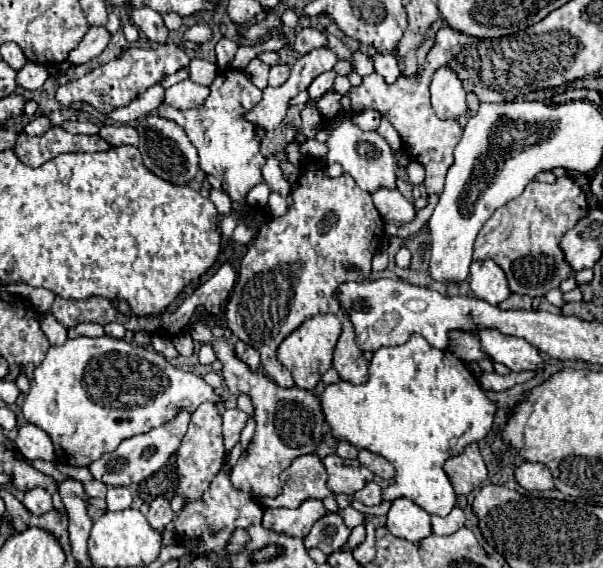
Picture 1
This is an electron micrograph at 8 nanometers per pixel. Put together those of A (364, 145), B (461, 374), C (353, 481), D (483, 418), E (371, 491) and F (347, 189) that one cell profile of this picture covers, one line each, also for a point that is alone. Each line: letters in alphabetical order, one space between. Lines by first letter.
A
B D
C
E
F

